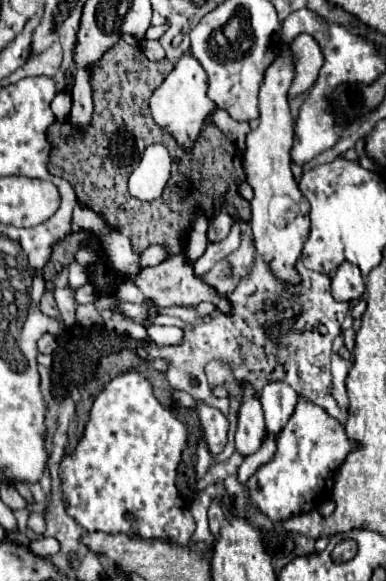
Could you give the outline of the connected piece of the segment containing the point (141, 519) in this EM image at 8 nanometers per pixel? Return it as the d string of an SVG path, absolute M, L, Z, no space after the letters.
M128 371L112 379L96 397L90 421L74 451L60 463L60 477L68 513L86 531L102 533L126 533L140 535L144 539L166 539L178 545L188 545L194 533L194 517L190 507L180 499L176 489L176 467L186 447L188 431L180 419L164 409L152 393L152 383L138 371Z

